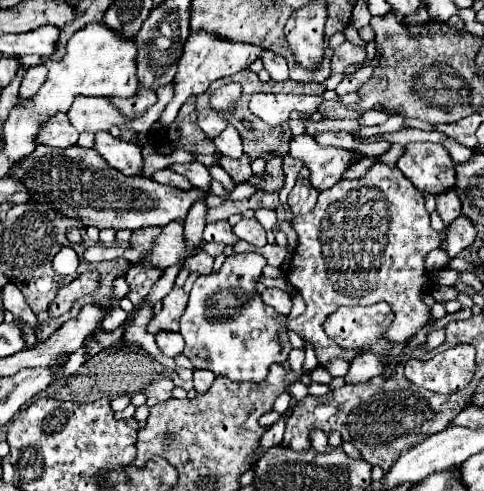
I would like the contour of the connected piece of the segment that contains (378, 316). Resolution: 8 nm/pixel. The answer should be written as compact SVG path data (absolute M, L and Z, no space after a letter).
M375 303L371 307L337 309L335 313L331 313L325 319L323 329L343 349L365 349L365 351L373 351L373 353L379 353L379 355L387 353L387 357L391 361L395 355L399 355L405 349L405 343L389 343L389 341L385 341L383 333L389 329L391 321L393 321L391 307L387 303Z

